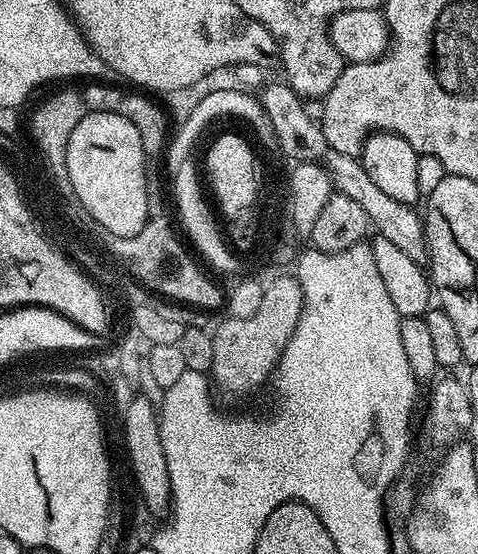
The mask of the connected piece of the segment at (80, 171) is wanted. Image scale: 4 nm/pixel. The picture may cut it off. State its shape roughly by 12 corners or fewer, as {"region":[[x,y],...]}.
{"region":[[90,111],[67,141],[79,201],[130,239],[148,221],[139,129]]}

